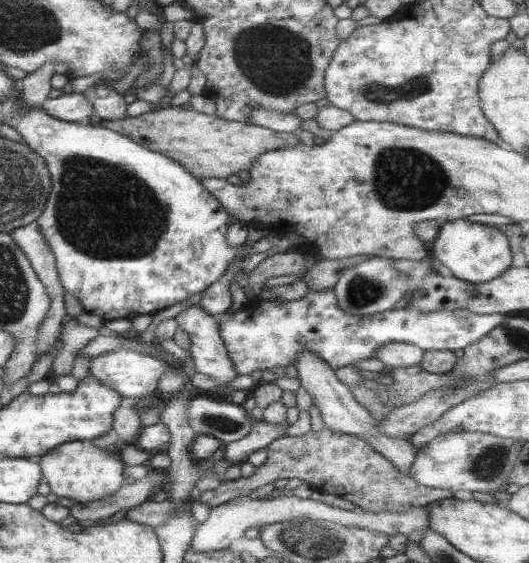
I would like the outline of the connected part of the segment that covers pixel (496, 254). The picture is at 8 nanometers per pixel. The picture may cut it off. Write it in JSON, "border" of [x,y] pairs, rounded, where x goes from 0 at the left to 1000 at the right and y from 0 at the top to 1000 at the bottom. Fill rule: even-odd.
{"border":[[[873,389],[834,394],[824,421],[817,426],[811,453],[822,467],[851,481],[854,492],[904,506],[945,492],[964,474],[964,439],[957,419],[934,401],[896,396]]]}

